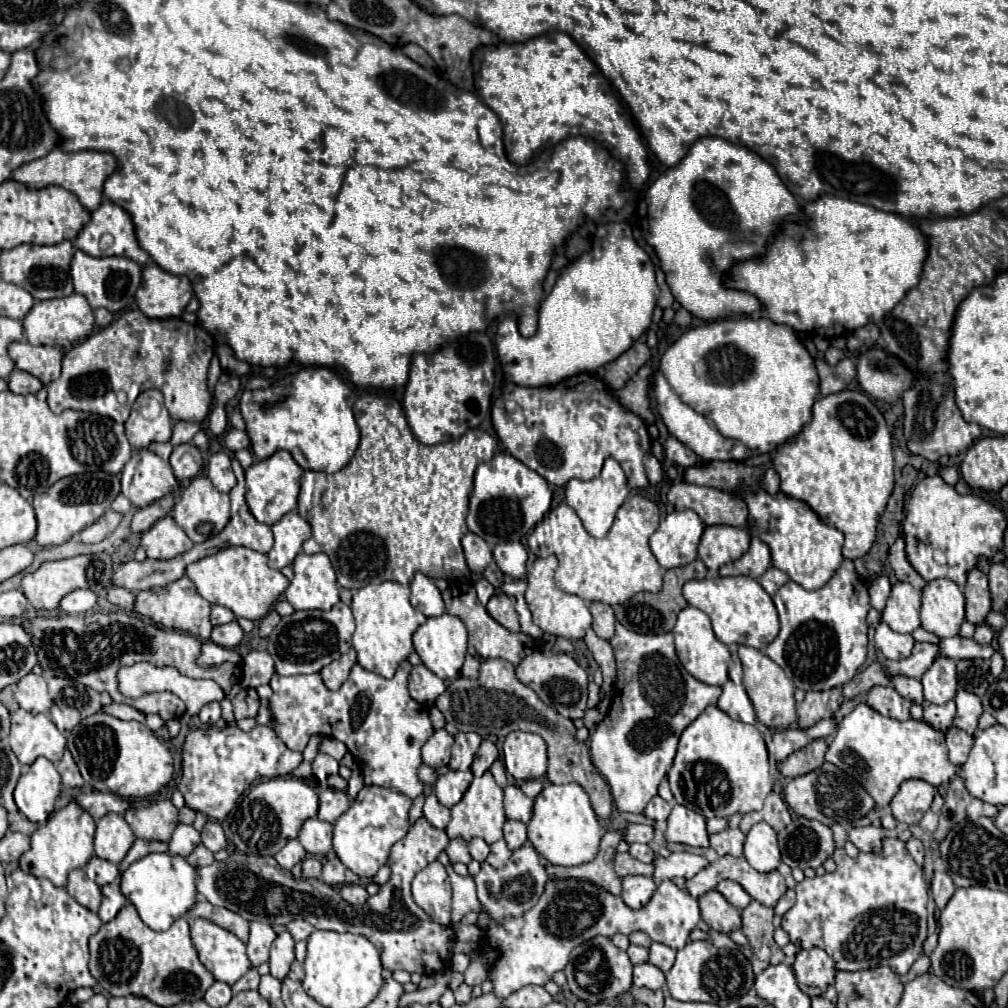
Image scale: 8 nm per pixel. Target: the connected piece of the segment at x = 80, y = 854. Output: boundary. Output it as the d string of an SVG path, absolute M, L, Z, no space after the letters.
M69 802L61 810L53 812L45 826L37 828L31 834L31 848L21 856L19 864L27 874L49 878L55 886L67 884L67 874L75 868L85 868L93 856L93 836L95 836L95 818L87 814L77 802Z

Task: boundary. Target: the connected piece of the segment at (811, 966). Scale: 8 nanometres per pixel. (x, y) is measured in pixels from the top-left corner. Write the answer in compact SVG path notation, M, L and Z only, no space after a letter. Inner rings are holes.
M821 948L799 950L795 956L793 970L795 970L801 990L815 988L815 990L819 990L819 994L823 994L827 990L827 986L833 984L835 972L837 972L833 958Z

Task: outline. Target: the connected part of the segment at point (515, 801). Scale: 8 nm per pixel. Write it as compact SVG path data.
M507 786L505 788L505 814L511 820L529 822L533 812L533 800L521 792L519 786Z

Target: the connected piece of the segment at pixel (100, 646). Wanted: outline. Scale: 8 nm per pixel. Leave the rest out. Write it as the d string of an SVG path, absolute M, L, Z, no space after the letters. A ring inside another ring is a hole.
M123 610L103 614L95 612L91 618L87 616L87 622L83 616L61 616L61 618L35 618L33 622L23 624L23 628L33 636L33 646L39 652L39 664L43 670L51 672L53 676L65 676L71 680L77 680L97 692L109 692L113 702L125 702L137 708L143 714L159 714L165 722L171 718L181 718L185 708L183 702L171 694L171 692L159 692L159 694L147 694L137 700L123 698L117 690L117 668L121 664L147 660L157 662L161 666L175 666L181 674L191 678L211 678L215 680L223 692L229 692L233 684L241 680L241 666L225 662L221 666L201 666L197 664L201 642L185 632L179 630L163 630L155 626L149 620L135 618Z

